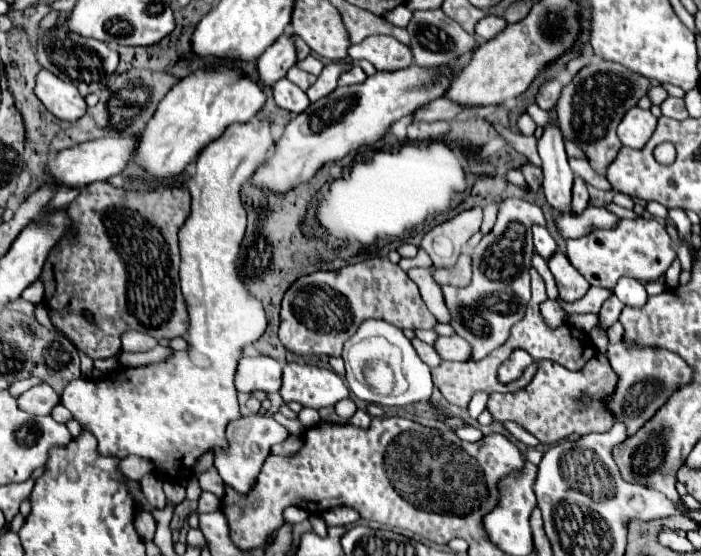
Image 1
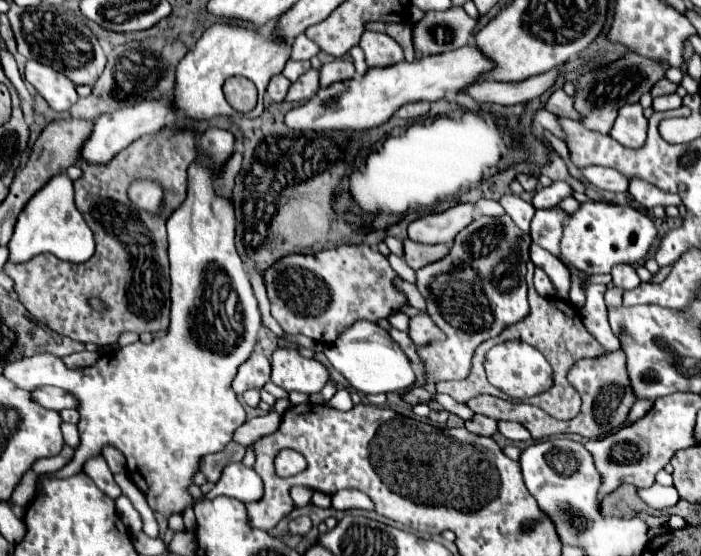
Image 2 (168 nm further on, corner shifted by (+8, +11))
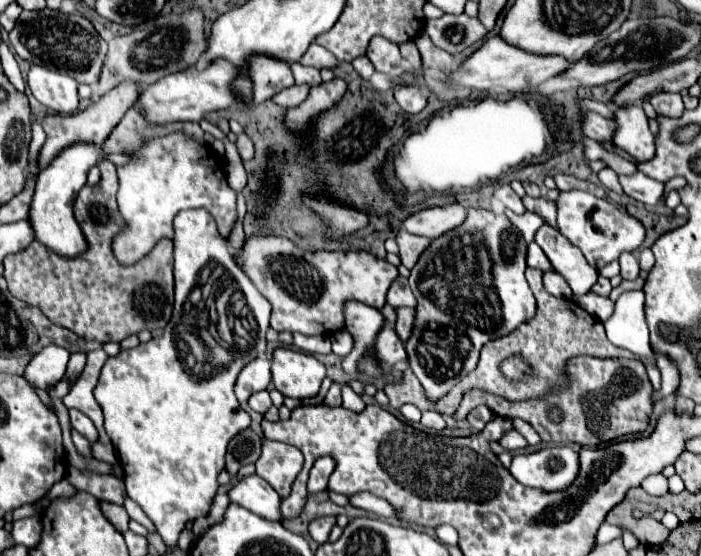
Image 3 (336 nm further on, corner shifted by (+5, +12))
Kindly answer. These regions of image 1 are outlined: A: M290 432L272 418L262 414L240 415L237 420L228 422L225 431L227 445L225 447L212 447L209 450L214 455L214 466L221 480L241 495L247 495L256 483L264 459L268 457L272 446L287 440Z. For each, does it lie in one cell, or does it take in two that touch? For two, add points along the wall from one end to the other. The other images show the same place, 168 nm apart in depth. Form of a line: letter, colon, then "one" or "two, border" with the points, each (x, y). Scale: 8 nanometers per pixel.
A: one

